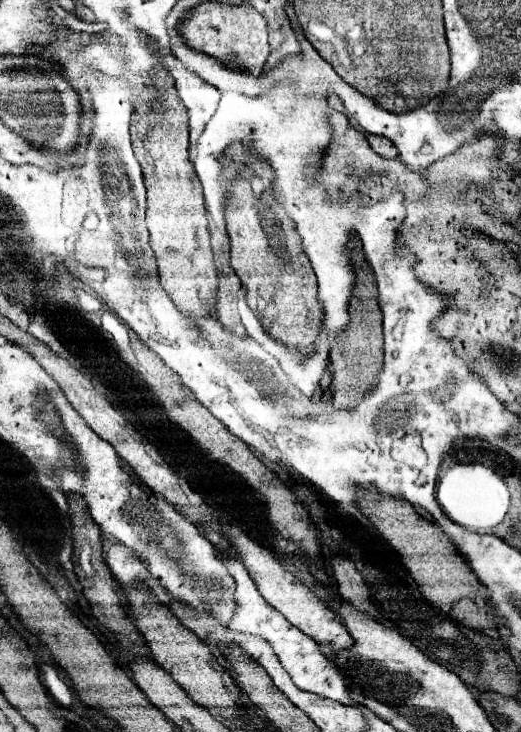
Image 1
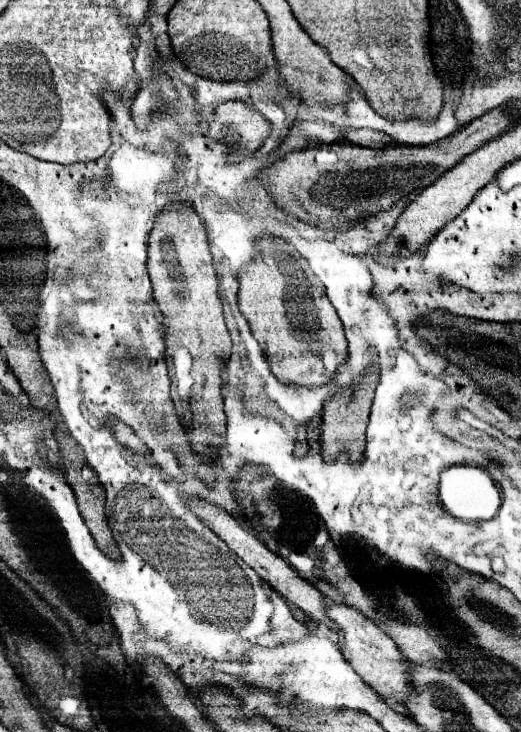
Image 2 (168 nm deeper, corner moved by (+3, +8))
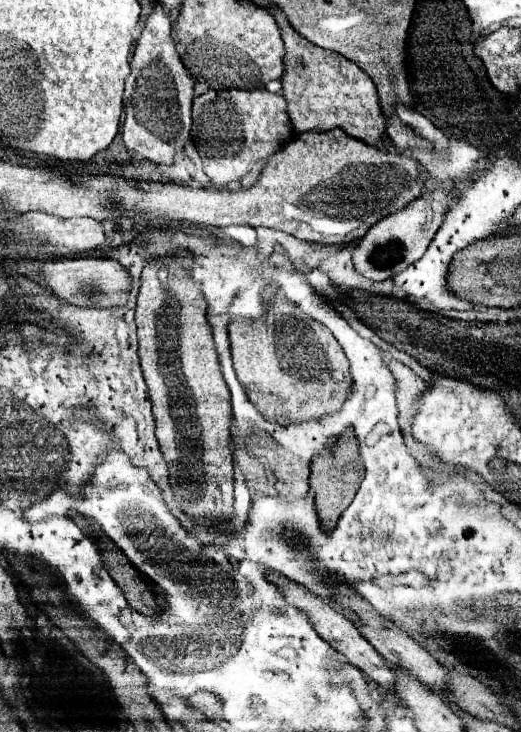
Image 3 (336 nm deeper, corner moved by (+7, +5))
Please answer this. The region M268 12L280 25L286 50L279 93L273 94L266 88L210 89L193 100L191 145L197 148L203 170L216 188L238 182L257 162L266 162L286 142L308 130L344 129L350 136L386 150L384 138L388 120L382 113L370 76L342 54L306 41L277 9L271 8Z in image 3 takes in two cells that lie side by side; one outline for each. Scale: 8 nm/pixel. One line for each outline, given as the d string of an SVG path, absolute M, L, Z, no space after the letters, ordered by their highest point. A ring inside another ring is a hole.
M271 8L268 12L280 25L285 45L285 71L281 76L282 89L279 94L286 100L287 112L296 133L340 128L366 144L386 150L384 138L388 120L382 113L377 89L370 76L342 54L306 41L287 24L284 14L277 9Z
M266 88L210 89L195 97L192 105L191 145L197 148L203 170L216 188L238 182L255 168L257 162L266 162L286 142L298 135L292 127L284 96L273 94Z

